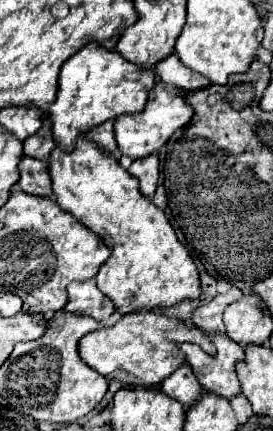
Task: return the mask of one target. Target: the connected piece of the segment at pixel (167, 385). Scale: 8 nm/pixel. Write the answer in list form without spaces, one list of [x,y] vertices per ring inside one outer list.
[[[182,364],[172,376],[164,378],[160,384],[160,390],[164,394],[168,394],[170,398],[182,402],[184,408],[190,408],[202,392],[202,388],[200,388],[200,384],[188,364]]]

